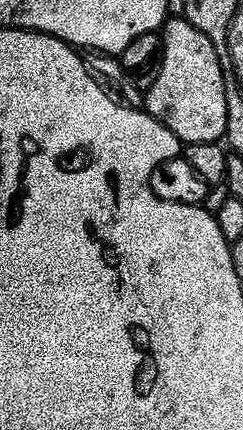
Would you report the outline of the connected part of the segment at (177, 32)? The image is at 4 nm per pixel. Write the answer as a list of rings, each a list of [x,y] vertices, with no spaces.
[[[184,16],[170,17],[163,27],[165,55],[159,80],[147,91],[157,121],[186,143],[220,143],[227,132],[226,74],[207,36]]]

